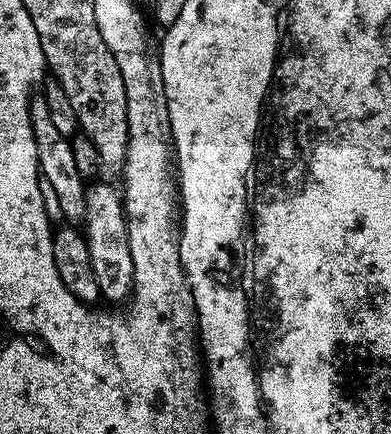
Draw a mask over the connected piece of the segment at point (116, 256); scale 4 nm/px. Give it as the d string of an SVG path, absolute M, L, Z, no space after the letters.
M92 181L86 187L86 213L82 224L88 240L90 261L94 265L94 277L98 277L98 289L103 302L108 305L131 300L134 294L134 257L128 240L128 216L124 213L124 201L119 190L108 183Z

